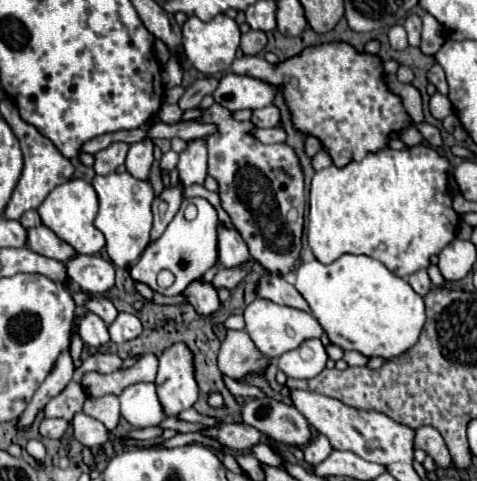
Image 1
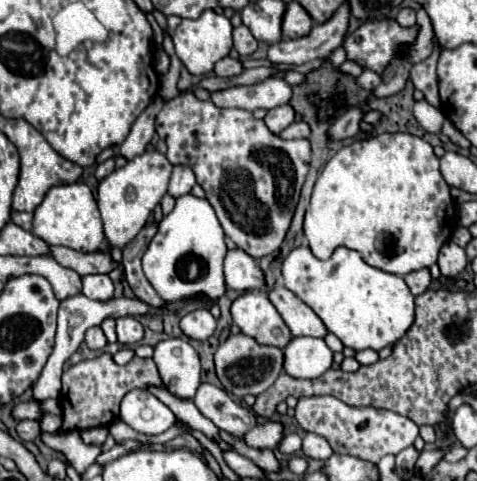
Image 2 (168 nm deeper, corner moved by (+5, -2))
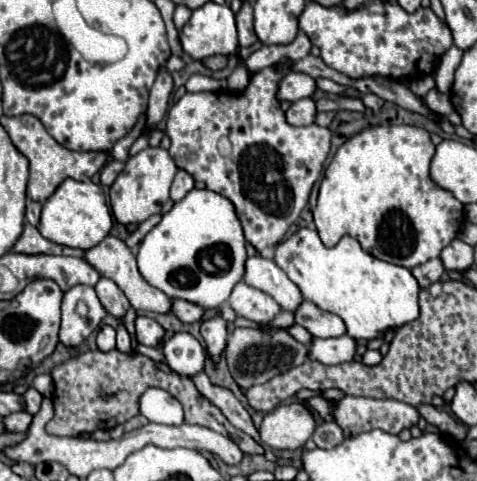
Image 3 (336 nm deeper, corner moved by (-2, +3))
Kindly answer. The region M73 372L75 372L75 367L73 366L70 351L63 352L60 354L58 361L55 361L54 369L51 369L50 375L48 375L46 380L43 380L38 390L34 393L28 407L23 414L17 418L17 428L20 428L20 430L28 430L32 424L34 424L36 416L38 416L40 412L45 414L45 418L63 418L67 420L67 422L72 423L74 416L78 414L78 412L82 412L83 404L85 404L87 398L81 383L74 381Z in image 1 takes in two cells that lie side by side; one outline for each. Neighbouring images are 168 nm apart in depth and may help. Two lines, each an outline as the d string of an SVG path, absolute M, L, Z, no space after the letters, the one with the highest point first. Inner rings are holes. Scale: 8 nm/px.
M70 351L63 352L60 354L58 361L55 361L54 369L51 369L50 375L46 380L43 380L34 393L28 407L17 418L17 428L28 430L34 424L36 416L43 412L46 404L55 396L58 396L66 388L67 384L73 380L73 372L75 372L75 367L73 366Z
M74 381L69 382L43 409L45 418L63 418L72 423L74 416L82 412L83 404L87 398L81 383Z

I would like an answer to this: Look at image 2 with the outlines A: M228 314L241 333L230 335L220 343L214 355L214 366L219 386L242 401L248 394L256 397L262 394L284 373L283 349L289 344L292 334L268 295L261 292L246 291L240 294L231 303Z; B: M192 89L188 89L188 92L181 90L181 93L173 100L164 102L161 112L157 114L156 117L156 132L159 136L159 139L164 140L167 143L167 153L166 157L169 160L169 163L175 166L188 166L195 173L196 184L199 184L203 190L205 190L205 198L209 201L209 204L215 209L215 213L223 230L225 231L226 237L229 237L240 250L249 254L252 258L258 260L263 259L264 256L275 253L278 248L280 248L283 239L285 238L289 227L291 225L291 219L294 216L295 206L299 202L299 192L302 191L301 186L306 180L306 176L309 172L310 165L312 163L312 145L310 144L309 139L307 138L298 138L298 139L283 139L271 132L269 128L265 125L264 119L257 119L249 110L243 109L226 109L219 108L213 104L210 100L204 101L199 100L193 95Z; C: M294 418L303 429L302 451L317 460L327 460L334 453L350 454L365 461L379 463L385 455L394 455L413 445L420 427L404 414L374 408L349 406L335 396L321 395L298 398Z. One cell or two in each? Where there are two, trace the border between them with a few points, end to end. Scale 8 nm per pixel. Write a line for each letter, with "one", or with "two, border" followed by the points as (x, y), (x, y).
A: two, border (241, 333), (254, 337), (260, 343), (276, 345), (282, 349)
B: one
C: two, border (305, 433), (318, 433), (328, 443), (333, 453)

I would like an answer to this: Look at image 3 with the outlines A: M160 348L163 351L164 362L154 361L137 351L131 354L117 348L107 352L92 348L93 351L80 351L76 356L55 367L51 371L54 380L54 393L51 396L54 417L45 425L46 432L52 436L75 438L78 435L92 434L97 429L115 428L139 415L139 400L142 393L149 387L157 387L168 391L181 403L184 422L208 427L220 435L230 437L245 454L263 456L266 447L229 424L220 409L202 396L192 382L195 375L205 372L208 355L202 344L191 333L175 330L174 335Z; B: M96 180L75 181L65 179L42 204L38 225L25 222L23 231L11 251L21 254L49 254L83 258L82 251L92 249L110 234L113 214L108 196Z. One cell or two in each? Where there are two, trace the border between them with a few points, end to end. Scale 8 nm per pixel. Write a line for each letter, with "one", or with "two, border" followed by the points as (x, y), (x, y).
A: two, border (165, 361), (165, 364), (173, 372), (191, 378)
B: two, border (37, 226), (39, 231), (49, 240), (82, 250)

